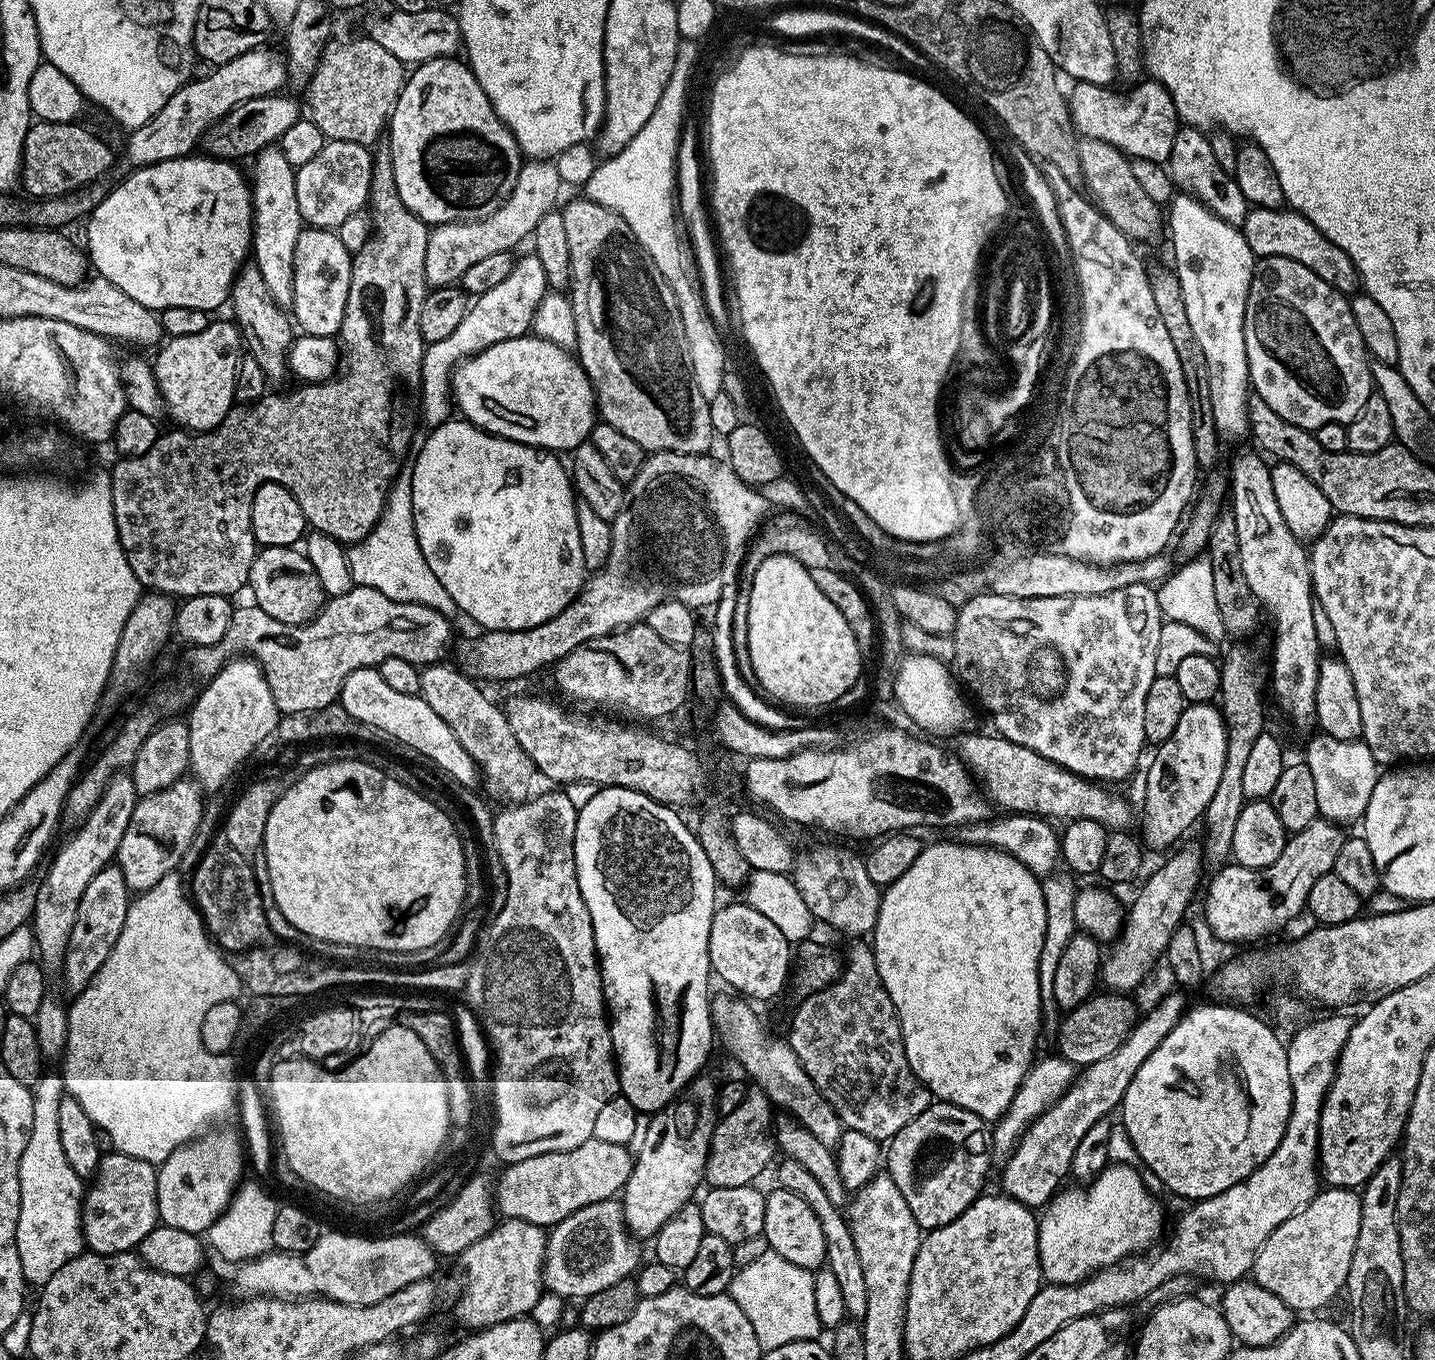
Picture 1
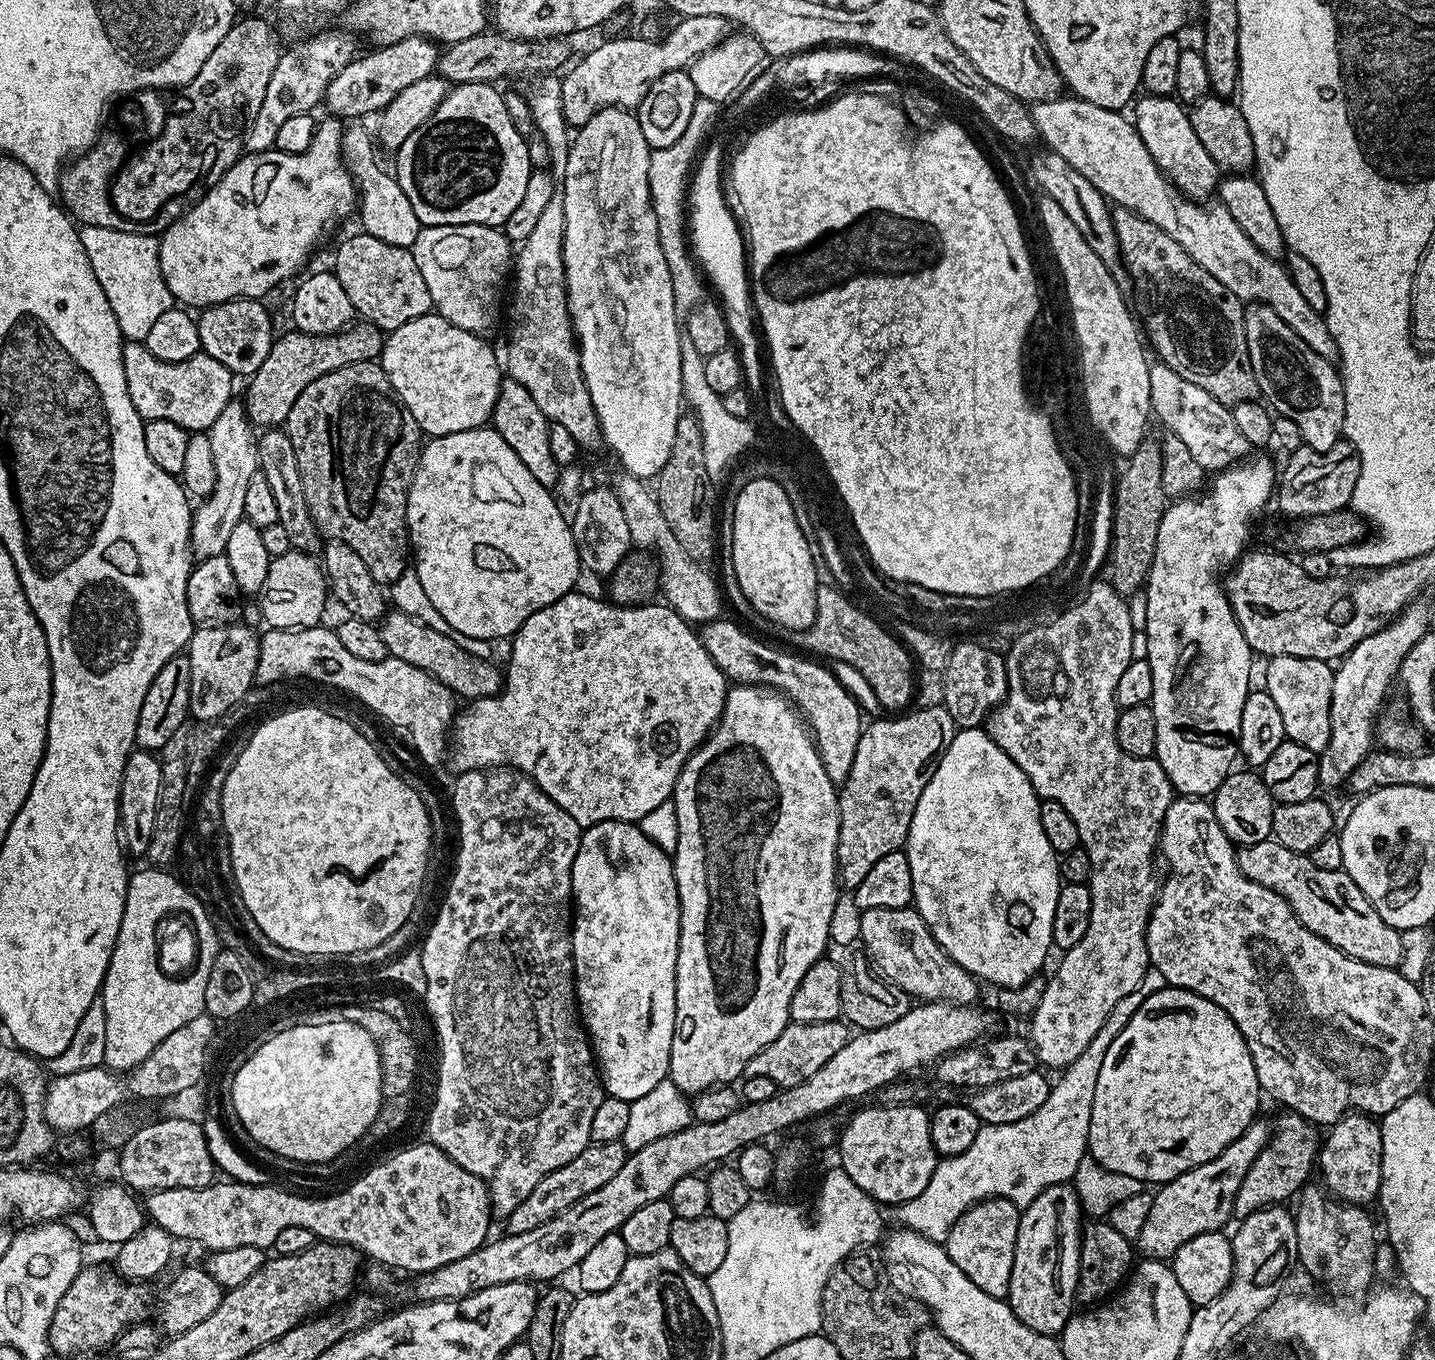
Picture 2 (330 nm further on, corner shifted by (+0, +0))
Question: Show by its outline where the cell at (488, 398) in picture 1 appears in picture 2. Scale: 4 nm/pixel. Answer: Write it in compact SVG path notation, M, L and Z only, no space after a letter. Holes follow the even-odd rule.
M437 314L414 318L385 335L378 362L425 437L458 434L491 421L500 393L502 364L488 342Z

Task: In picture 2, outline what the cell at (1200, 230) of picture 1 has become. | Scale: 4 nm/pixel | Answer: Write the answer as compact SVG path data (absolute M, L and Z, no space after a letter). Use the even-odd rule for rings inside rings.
M1144 94L1135 101L1135 108L1136 133L1142 138L1146 150L1150 150L1150 158L1154 158L1160 171L1171 180L1179 192L1184 193L1187 199L1197 202L1207 201L1207 196L1217 191L1222 172L1217 168L1214 158L1206 154L1206 146L1202 146L1198 134L1194 134L1194 126L1190 122L1185 105L1172 96Z

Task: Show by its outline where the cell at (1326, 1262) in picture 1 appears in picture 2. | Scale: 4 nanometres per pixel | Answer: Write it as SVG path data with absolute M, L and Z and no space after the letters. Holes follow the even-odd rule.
M1349 1112L1348 1115L1337 1120L1327 1129L1328 1137L1323 1137L1318 1148L1318 1172L1321 1172L1322 1183L1329 1193L1337 1200L1343 1200L1349 1204L1368 1206L1379 1197L1380 1183L1382 1182L1382 1138L1380 1137L1380 1125L1373 1117L1359 1112Z

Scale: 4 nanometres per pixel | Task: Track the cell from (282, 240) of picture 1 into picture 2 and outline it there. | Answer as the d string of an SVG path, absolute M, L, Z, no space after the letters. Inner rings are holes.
M233 398L218 414L217 421L208 431L210 446L213 447L215 488L195 507L192 515L192 551L197 559L221 556L224 553L230 533L244 517L246 491L250 478L259 471L257 458L257 433L248 419L247 407L243 401Z

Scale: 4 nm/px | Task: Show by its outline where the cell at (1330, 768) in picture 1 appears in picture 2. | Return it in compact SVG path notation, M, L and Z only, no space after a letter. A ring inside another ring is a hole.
M1274 656L1267 664L1264 688L1282 714L1285 737L1306 746L1306 750L1314 750L1317 754L1324 752L1330 742L1333 667L1324 660L1293 656Z

